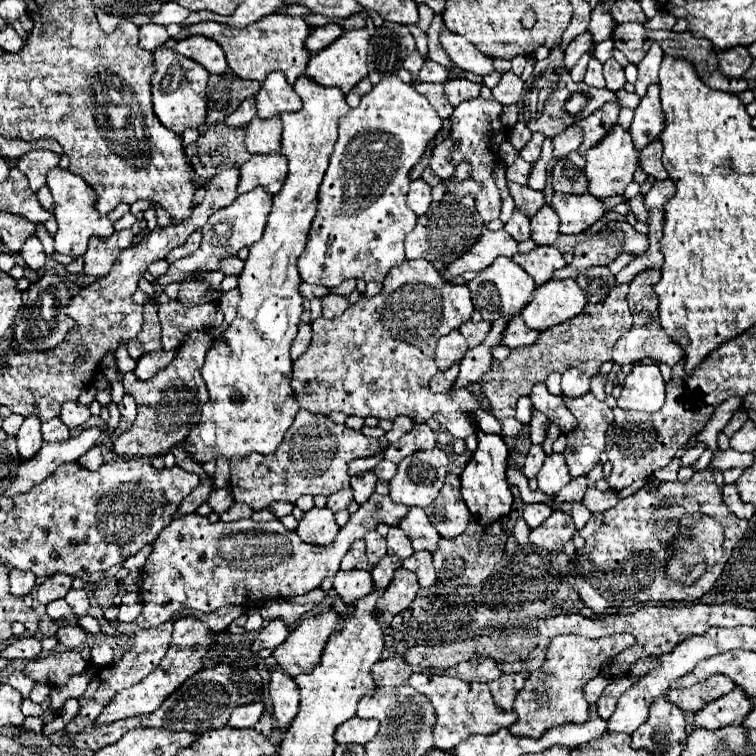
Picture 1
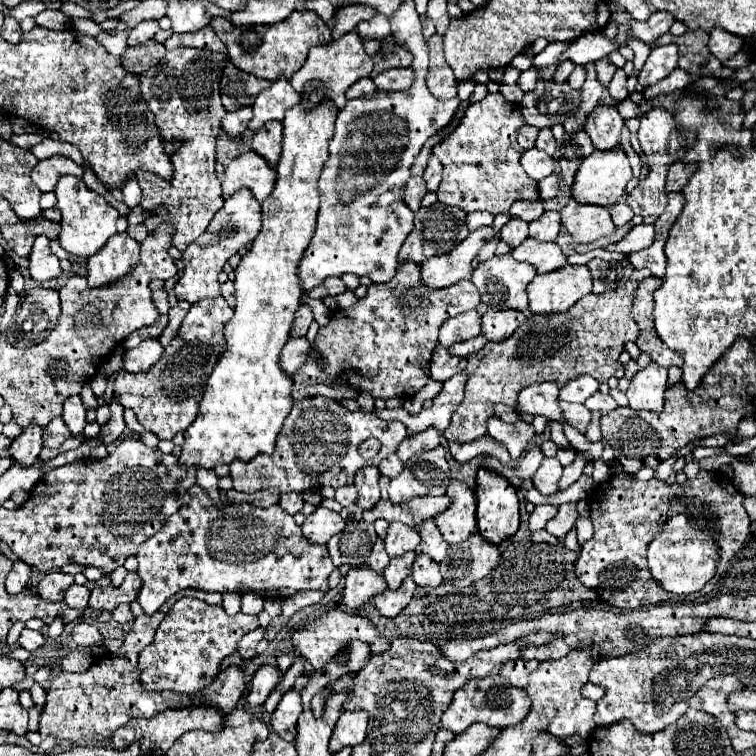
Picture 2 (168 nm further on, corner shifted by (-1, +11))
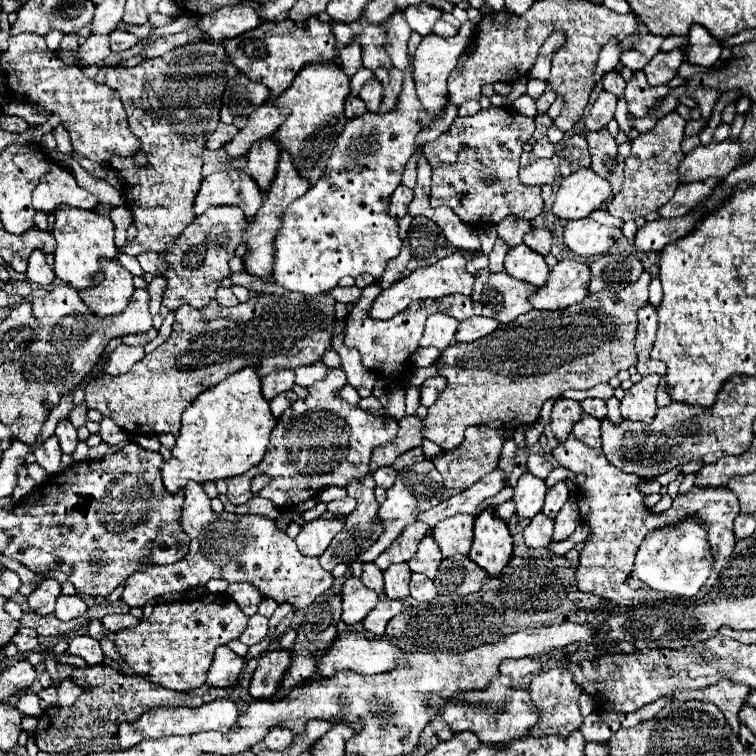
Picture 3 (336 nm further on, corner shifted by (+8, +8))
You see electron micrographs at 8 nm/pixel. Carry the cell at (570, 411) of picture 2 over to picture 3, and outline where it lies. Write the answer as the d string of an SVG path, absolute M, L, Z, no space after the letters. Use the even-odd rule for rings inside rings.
M585 414L583 420L579 424L575 424L573 434L575 434L577 440L585 442L587 446L601 448L601 432L599 432L599 428L601 428L601 422L597 418Z

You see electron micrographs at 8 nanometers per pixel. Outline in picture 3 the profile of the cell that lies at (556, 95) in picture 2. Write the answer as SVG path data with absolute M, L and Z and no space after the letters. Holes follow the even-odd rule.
M547 114L535 116L535 134L533 134L533 138L539 140L539 138L547 136L547 130L549 130L551 126L553 126L553 120L551 120Z

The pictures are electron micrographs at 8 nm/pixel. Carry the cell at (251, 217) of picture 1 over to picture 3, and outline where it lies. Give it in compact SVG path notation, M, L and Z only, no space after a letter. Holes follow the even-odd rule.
M209 208L203 216L195 218L177 238L175 238L175 246L167 250L165 256L169 256L171 260L167 260L169 270L162 274L167 280L165 286L165 294L163 294L163 304L169 310L175 310L183 304L189 304L193 308L205 308L213 298L215 298L215 290L221 286L221 280L227 278L231 274L229 268L229 260L235 256L235 250L239 244L243 244L243 232L247 230L247 220L241 208Z

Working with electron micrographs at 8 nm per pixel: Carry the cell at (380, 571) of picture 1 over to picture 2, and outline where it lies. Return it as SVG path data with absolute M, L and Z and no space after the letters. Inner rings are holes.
M408 551L400 557L392 557L386 571L384 571L384 577L386 577L386 583L390 589L398 589L400 583L404 581L404 577L408 577L412 573L412 563L414 563L414 557L416 553L414 551Z

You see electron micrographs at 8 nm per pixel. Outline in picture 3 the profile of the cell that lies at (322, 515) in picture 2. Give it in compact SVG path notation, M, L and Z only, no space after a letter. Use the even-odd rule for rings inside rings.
M333 518L333 520L311 520L307 522L299 536L295 538L297 542L297 548L301 554L307 554L307 556L321 556L327 546L331 544L331 540L343 530L343 524L341 520Z

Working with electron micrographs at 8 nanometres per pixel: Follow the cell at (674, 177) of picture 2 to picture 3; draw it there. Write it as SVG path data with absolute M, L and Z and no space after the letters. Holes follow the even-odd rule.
M711 142L709 146L695 148L683 158L679 166L679 178L681 182L703 180L709 176L725 178L739 164L743 164L743 152L739 152L739 142Z

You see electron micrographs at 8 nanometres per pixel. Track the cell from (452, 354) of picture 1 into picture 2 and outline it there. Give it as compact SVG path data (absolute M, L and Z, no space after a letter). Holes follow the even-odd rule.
M438 347L438 351L432 353L430 375L432 375L432 379L446 381L446 379L450 379L452 375L464 371L464 369L466 369L466 363L468 363L466 357L456 357L456 355L452 355L448 349Z

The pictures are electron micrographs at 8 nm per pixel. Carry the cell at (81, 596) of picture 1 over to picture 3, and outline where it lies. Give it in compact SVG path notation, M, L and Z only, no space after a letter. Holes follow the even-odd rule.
M59 596L57 598L57 608L55 608L55 616L59 618L59 620L73 620L73 618L79 618L79 616L83 616L85 614L85 610L87 610L87 606L85 606L85 602L83 602L83 598L81 596Z

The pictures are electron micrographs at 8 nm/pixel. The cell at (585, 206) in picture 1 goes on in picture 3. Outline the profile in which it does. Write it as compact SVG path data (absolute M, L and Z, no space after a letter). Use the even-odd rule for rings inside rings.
M591 218L569 220L565 226L565 244L579 256L599 256L611 250L611 246L623 236L621 228L603 226Z

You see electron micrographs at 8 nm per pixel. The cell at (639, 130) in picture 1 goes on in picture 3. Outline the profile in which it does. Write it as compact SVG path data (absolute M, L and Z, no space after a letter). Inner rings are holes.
M673 112L667 114L663 120L659 120L659 124L651 132L639 134L633 140L631 154L625 158L625 180L621 192L615 194L607 206L611 216L621 218L623 222L635 220L639 216L647 216L649 212L655 212L657 208L667 204L667 200L671 200L675 188L679 186L679 174L677 174L679 162L685 156L681 150L685 124L687 120L681 118L677 112Z

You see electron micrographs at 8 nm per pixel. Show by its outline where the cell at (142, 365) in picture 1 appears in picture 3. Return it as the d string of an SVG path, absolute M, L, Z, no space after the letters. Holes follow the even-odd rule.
M117 346L105 360L101 372L103 374L111 374L111 376L119 376L125 374L135 362L139 362L143 358L143 348L141 346Z

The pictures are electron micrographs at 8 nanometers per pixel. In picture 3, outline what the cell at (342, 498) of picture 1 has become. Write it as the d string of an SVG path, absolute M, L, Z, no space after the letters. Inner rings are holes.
M347 496L347 498L341 498L341 500L335 500L335 502L329 502L327 504L327 510L331 512L331 514L335 514L337 518L345 518L347 514L351 514L353 510L355 510L355 500L351 498L351 496Z

